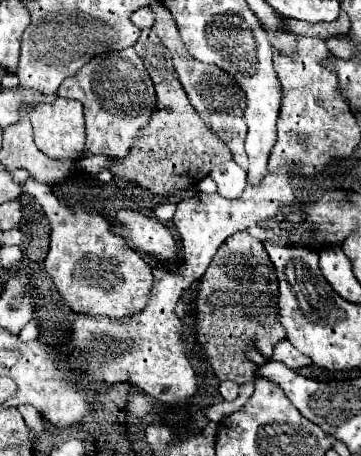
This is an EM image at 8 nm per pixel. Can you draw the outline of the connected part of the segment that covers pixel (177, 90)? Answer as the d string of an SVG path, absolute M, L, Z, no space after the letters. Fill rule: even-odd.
M151 28L141 30L141 36L133 48L145 62L145 68L155 84L157 110L151 116L149 124L141 130L141 136L135 148L131 148L129 156L123 158L121 162L111 162L109 170L143 188L149 188L153 194L167 196L173 190L181 190L201 182L215 166L229 162L233 154L191 108L185 90L181 88L177 76L173 74L169 50L161 44L157 34L151 32Z

